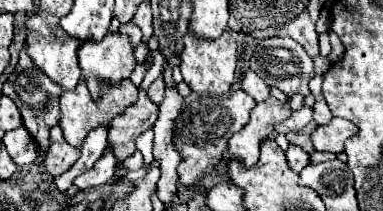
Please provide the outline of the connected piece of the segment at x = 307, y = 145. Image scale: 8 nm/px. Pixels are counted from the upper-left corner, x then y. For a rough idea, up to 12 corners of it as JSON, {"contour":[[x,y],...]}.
{"contour":[[311,121],[307,127],[295,133],[287,133],[291,145],[299,145],[309,155],[315,151],[311,133],[317,123]]}

